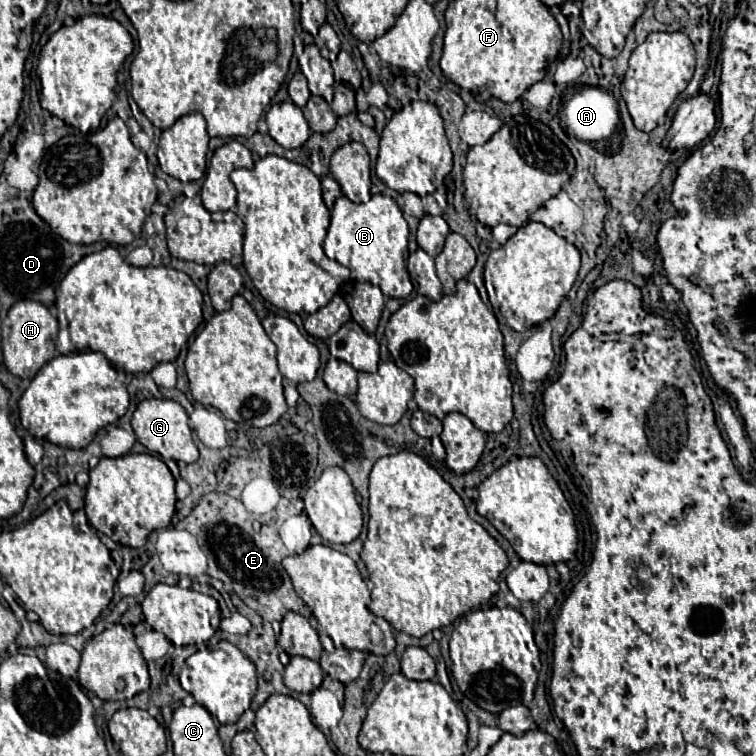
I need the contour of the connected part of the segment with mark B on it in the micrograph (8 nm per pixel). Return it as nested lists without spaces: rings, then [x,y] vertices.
[[[372,195],[368,203],[352,203],[348,197],[336,199],[332,221],[324,239],[324,253],[352,271],[352,279],[378,285],[386,297],[408,297],[412,281],[406,271],[408,223],[398,203],[386,195]]]

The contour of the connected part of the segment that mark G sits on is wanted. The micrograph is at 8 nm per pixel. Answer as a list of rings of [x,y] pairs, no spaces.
[[[146,399],[142,401],[132,417],[132,429],[136,433],[136,439],[148,449],[150,453],[156,453],[162,459],[174,459],[184,463],[196,463],[198,461],[198,449],[192,441],[192,429],[188,427],[188,415],[184,407],[170,399]]]

